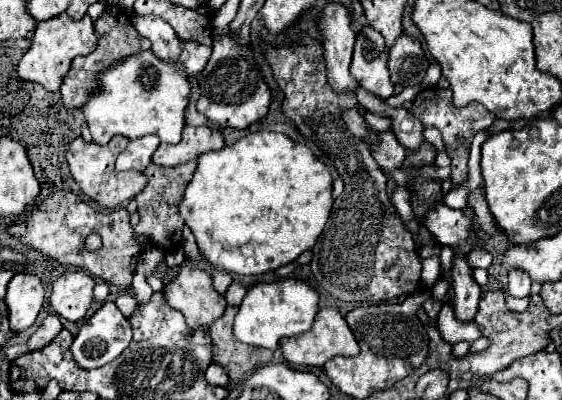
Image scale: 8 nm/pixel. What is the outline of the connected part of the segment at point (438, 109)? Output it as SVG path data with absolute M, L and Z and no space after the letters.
M426 88L422 90L416 100L412 102L410 114L416 116L424 126L436 126L442 134L444 146L448 156L452 158L452 184L460 186L466 178L468 178L468 154L470 154L470 142L474 138L474 134L482 132L484 128L488 128L494 122L494 116L480 104L472 102L466 108L456 108L452 104L452 90L440 90L440 88Z

